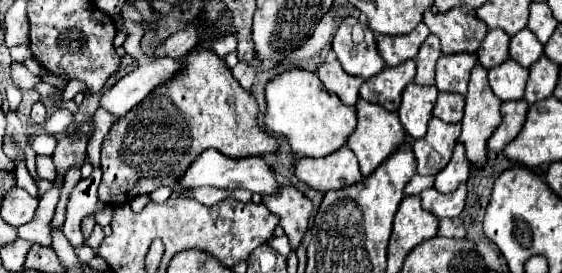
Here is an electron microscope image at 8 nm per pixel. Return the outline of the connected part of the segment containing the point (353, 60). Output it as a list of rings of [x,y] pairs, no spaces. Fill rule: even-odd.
[[[346,16],[338,26],[338,32],[332,40],[332,50],[336,52],[342,68],[352,76],[368,80],[384,68],[374,32],[370,32],[370,28],[360,24],[360,20],[354,16]]]

